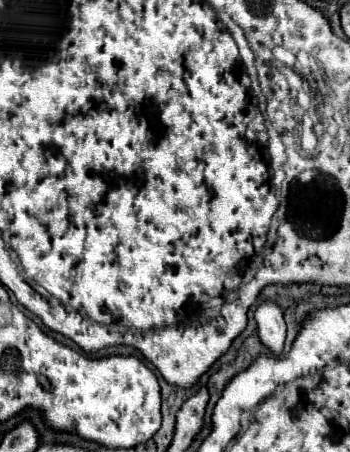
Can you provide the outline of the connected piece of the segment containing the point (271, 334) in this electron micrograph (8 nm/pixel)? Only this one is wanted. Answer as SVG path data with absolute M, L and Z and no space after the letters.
M264 302L258 306L254 318L258 322L260 342L272 354L280 354L286 340L286 322L282 318L282 310L274 302Z

